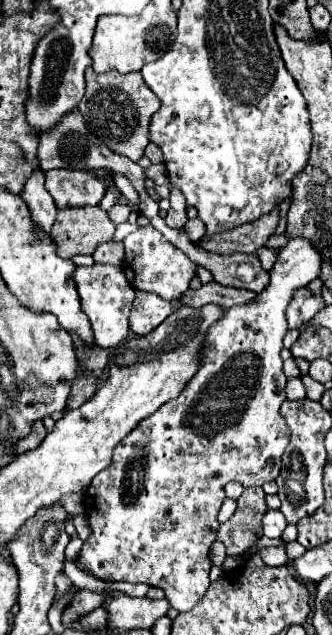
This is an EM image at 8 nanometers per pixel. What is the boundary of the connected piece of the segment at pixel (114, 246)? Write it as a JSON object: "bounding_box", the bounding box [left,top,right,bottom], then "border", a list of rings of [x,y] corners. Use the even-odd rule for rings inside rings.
{"bounding_box":[92,242,124,264],"border":[[[108,242],[100,244],[92,254],[96,264],[122,264],[124,262],[124,244],[122,242]]]}

